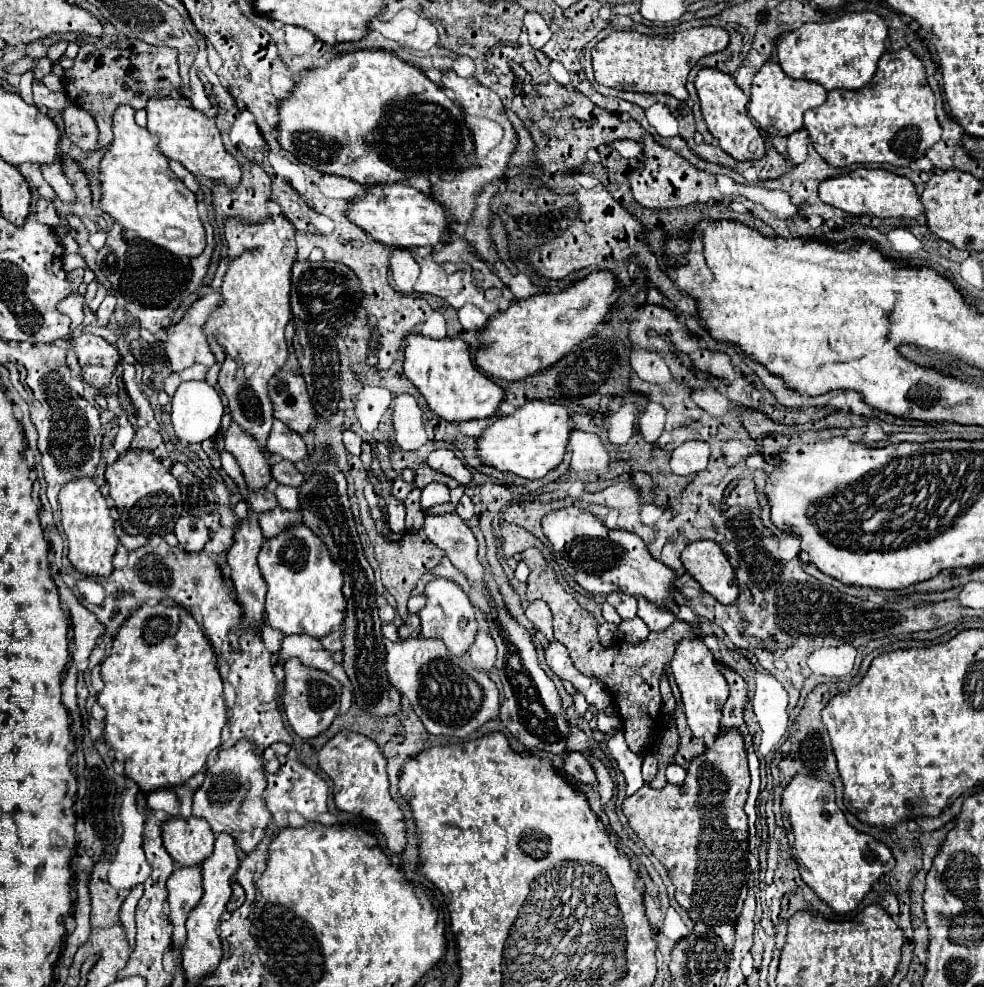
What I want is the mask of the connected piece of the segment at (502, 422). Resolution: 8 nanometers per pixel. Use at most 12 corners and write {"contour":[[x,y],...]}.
{"contour":[[530,400],[478,438],[482,464],[538,480],[564,460],[572,418]]}

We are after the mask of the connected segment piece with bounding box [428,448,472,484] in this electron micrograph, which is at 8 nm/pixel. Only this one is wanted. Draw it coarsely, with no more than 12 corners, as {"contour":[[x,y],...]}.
{"contour":[[446,448],[428,456],[428,466],[460,484],[472,476],[462,460]]}

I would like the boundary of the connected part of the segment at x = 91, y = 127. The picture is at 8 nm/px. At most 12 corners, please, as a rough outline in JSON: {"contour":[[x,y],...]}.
{"contour":[[64,108],[64,132],[84,152],[100,148],[96,122],[84,108]]}

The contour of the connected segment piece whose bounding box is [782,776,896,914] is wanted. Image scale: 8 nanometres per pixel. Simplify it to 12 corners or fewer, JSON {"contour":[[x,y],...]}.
{"contour":[[794,776],[782,816],[802,880],[856,910],[896,860],[846,822],[834,786]]}

